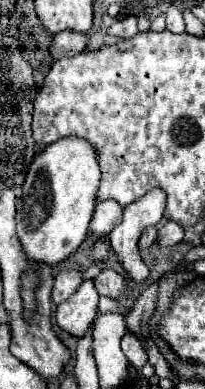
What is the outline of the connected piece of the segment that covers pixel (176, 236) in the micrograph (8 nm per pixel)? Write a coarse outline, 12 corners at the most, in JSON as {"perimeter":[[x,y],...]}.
{"perimeter":[[166,222],[158,230],[162,246],[178,244],[184,238],[182,226]]}

